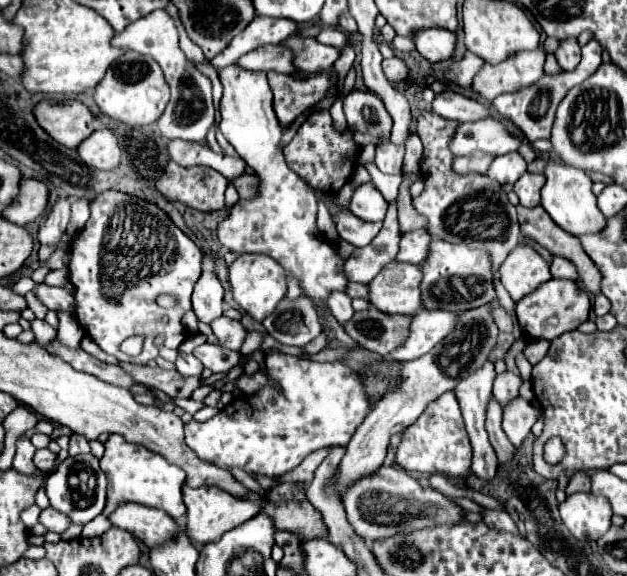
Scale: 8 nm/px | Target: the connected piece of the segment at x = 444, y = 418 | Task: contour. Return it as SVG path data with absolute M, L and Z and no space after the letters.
M453 392L441 394L431 402L417 422L405 430L405 438L397 450L397 464L405 470L415 470L423 474L445 472L451 478L463 478L471 470L471 444L461 418L461 410Z

